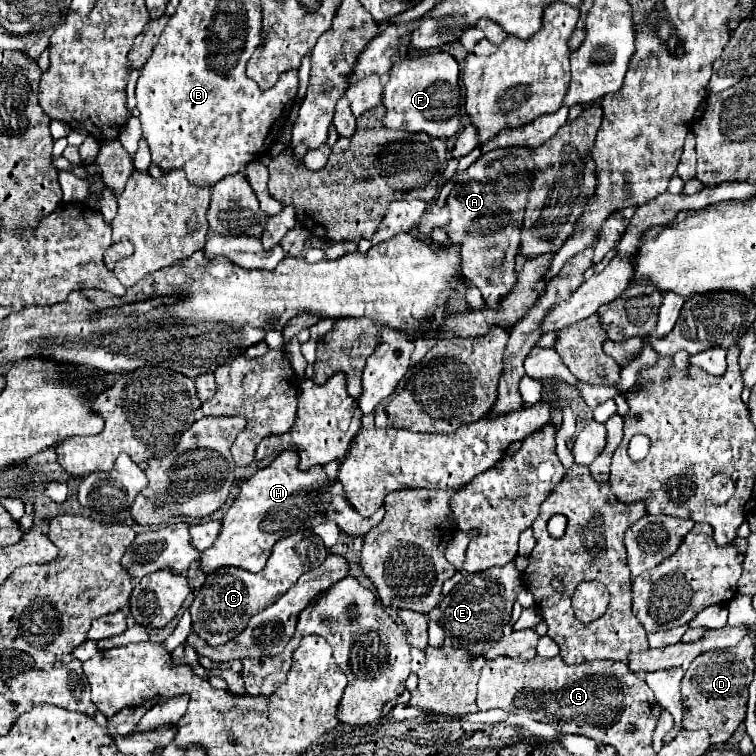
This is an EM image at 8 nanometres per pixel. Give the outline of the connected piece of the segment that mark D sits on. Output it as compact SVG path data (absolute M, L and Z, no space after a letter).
M746 636L734 648L700 654L682 678L682 702L684 720L682 726L688 730L708 730L712 744L724 744L740 726L746 716L748 686L754 672L754 638Z

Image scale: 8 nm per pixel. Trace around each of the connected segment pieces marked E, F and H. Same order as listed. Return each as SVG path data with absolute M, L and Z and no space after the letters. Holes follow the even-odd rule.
M514 561L501 567L494 566L485 574L488 574L492 580L486 582L486 577L483 577L482 573L466 575L464 579L466 582L468 580L470 584L462 586L463 575L457 571L443 584L442 593L446 596L442 598L442 602L438 606L440 608L440 626L446 634L446 638L450 638L454 646L474 652L474 654L476 652L484 654L486 646L490 646L490 642L494 642L502 636L502 628L506 624L513 626L523 610L516 601L516 596L520 594L524 584L522 584L522 574L518 572ZM468 586L472 586L472 588L468 588Z
M430 52L418 58L398 58L384 86L382 104L386 106L384 126L392 130L428 132L434 138L450 138L460 130L460 66L448 52Z
M286 450L268 466L250 476L226 516L222 518L222 530L218 540L206 552L200 552L204 572L212 572L220 566L238 566L244 570L260 572L270 558L274 544L286 536L296 534L312 524L318 516L318 500L328 494L332 486L326 468L314 466L310 470L298 470L298 452Z

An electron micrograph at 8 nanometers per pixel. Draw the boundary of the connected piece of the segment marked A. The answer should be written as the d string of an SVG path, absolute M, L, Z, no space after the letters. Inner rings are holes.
M508 146L482 154L470 164L446 200L450 206L450 242L462 242L462 274L472 286L480 288L490 308L498 308L516 282L514 258L520 246L522 218L534 178L538 176L532 152L528 146ZM500 212L508 212L506 220L494 218Z

